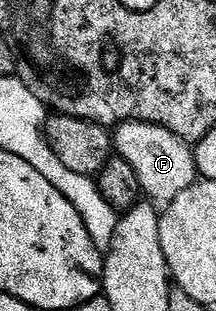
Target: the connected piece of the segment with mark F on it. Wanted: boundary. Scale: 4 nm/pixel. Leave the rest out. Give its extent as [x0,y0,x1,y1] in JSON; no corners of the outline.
[114,121,198,204]

